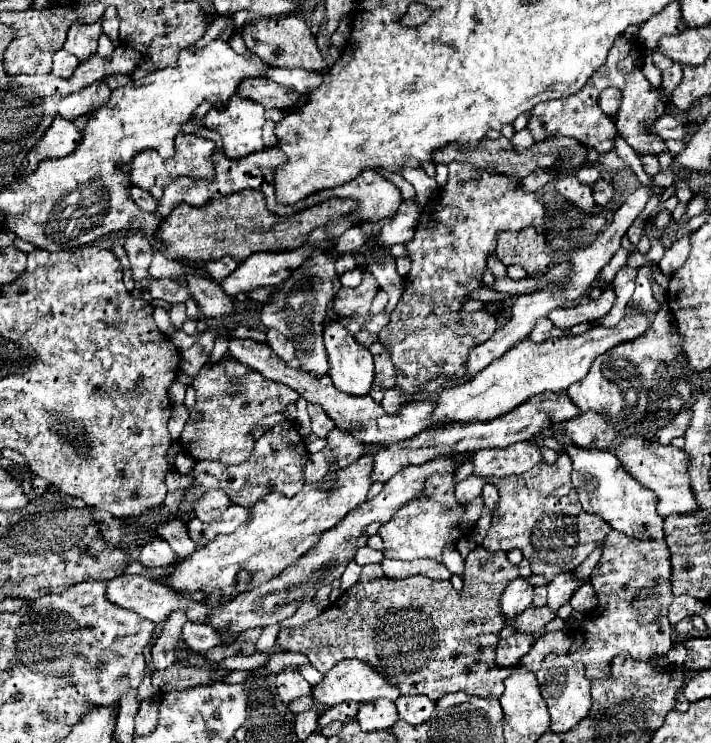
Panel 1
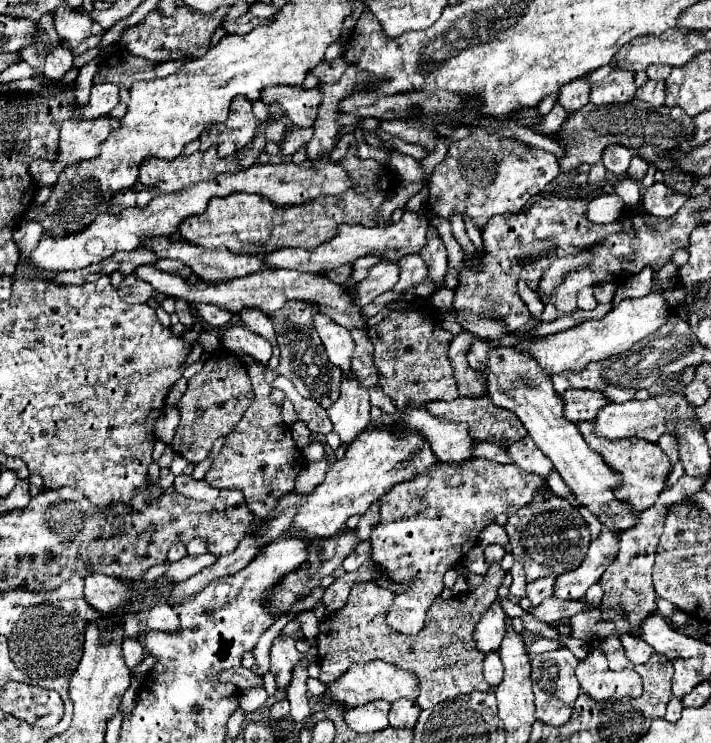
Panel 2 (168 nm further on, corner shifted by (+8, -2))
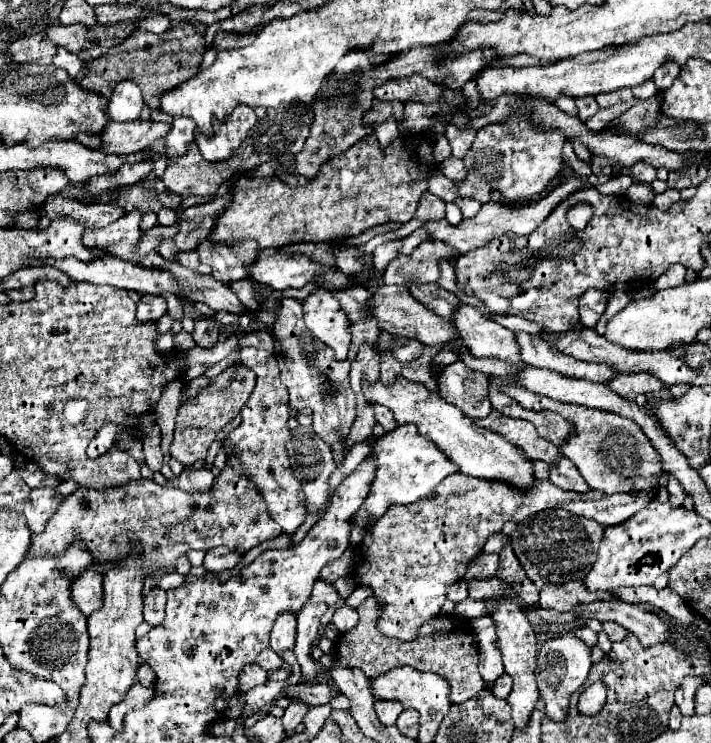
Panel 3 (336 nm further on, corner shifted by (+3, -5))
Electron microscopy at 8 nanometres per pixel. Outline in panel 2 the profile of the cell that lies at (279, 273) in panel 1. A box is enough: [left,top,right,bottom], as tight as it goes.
[264,212,428,274]

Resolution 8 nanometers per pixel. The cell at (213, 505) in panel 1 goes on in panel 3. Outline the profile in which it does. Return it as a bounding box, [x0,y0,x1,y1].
[177,469,213,491]

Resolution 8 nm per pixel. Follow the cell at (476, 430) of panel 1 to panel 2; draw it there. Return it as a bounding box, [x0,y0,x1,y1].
[562,390,608,422]

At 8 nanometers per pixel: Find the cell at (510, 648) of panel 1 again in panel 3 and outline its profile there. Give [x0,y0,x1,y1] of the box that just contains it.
[493,673,511,699]

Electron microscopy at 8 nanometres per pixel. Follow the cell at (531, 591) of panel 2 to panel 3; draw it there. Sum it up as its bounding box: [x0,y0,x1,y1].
[539,579,617,611]

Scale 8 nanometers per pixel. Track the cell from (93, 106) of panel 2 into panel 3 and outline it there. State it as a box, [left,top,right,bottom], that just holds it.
[107,81,145,121]

